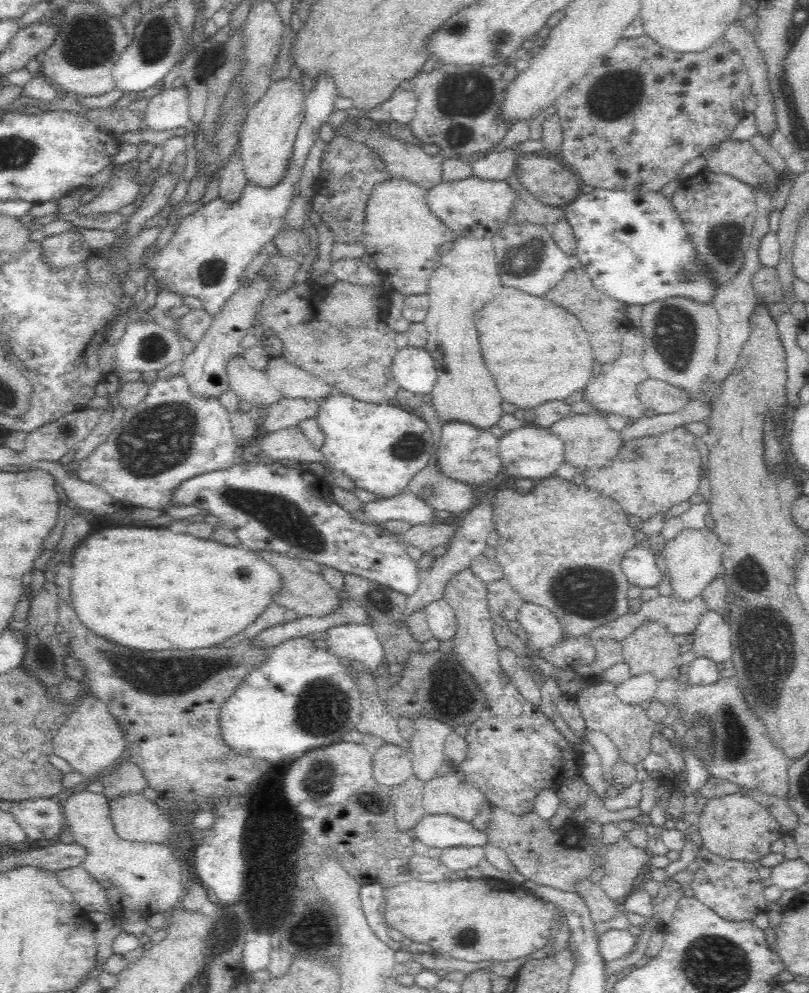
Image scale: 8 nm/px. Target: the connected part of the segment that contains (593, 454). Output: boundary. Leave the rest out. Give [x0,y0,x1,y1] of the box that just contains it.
[548,412,624,471]

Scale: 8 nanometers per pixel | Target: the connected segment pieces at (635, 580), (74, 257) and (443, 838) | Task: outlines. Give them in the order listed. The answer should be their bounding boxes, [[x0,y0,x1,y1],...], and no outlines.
[[620,547,661,589],[40,232,92,269],[411,814,487,850]]

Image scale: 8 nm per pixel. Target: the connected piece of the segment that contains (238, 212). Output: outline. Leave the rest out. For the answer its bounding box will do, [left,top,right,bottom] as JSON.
[145,76,340,318]

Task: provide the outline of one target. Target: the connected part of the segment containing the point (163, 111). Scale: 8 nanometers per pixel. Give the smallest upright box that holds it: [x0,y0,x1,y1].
[143,88,192,131]

